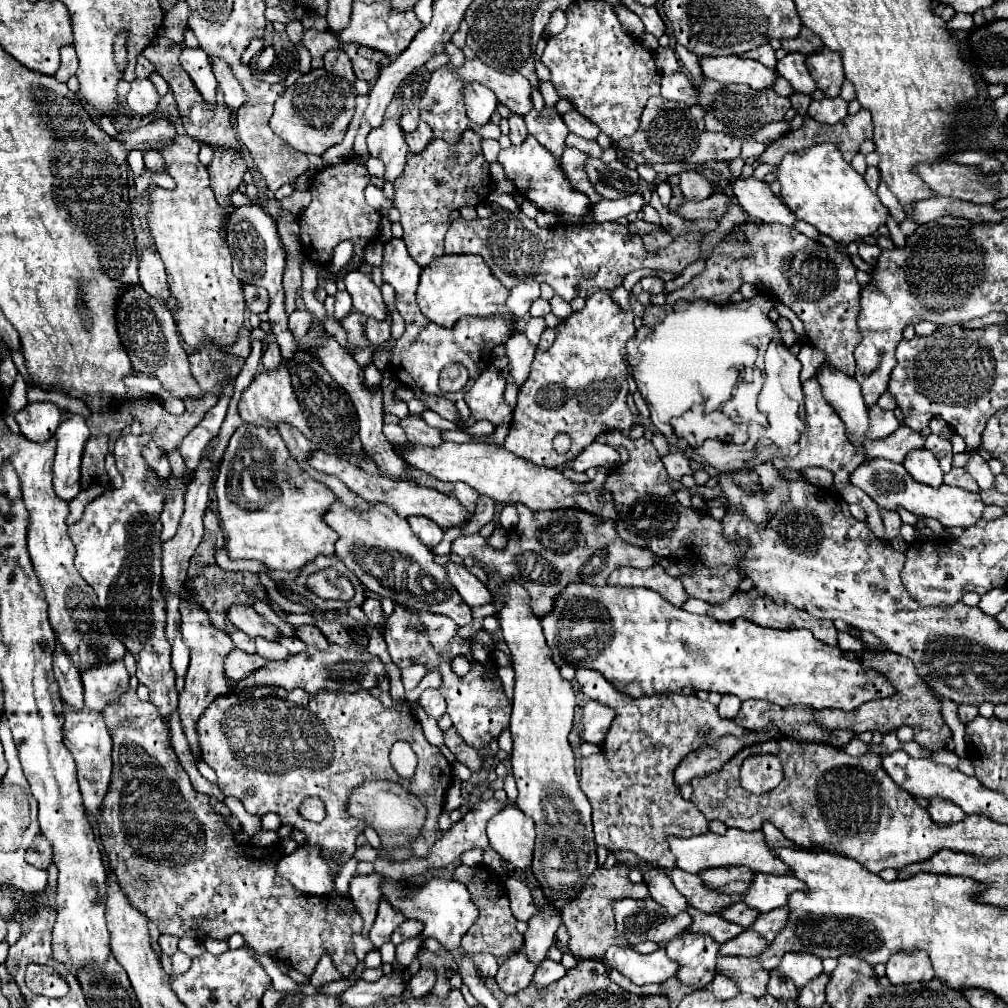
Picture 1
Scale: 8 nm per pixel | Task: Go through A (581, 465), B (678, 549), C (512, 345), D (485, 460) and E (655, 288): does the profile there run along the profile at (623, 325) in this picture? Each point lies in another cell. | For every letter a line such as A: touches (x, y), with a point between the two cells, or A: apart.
A: touches (580, 453)
B: touches (617, 429)
C: touches (530, 368)
D: touches (529, 460)
E: apart

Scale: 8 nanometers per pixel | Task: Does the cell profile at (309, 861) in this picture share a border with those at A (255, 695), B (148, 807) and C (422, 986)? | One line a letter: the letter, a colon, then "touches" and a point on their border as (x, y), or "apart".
A: touches (320, 852)
B: touches (292, 884)
C: apart

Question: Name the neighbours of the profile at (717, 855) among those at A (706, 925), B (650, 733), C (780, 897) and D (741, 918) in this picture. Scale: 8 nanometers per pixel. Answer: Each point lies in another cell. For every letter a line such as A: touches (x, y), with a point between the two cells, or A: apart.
A: apart
B: touches (679, 836)
C: touches (771, 873)
D: apart

